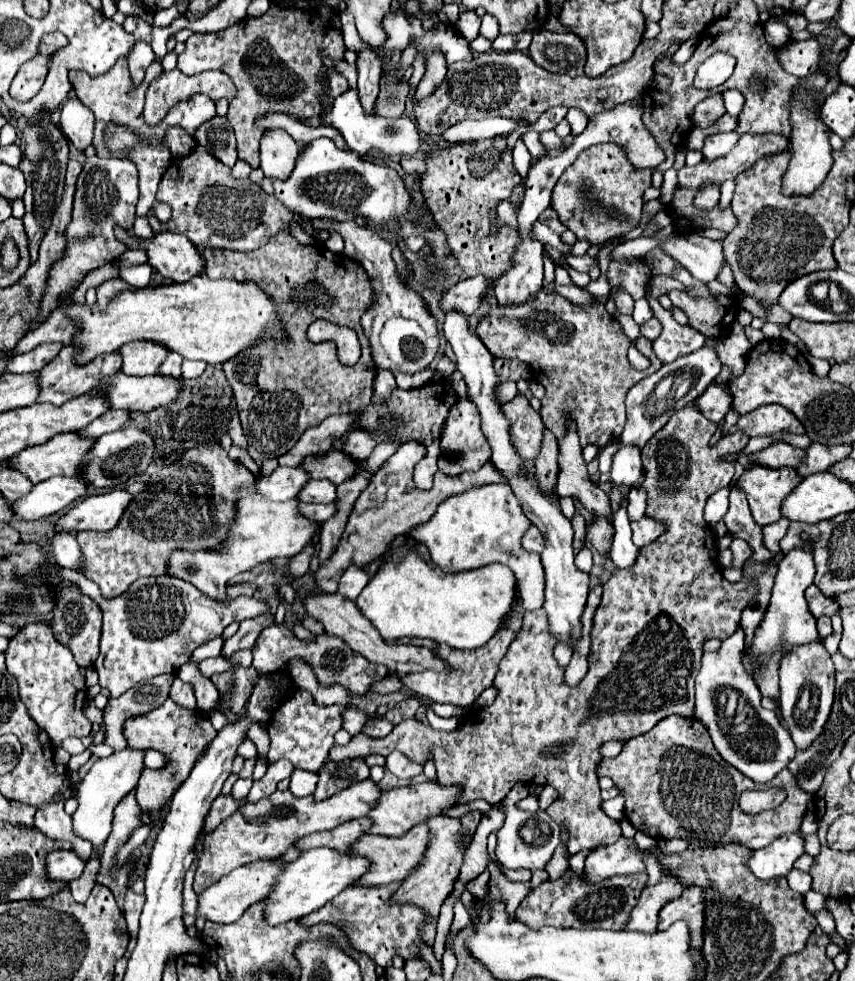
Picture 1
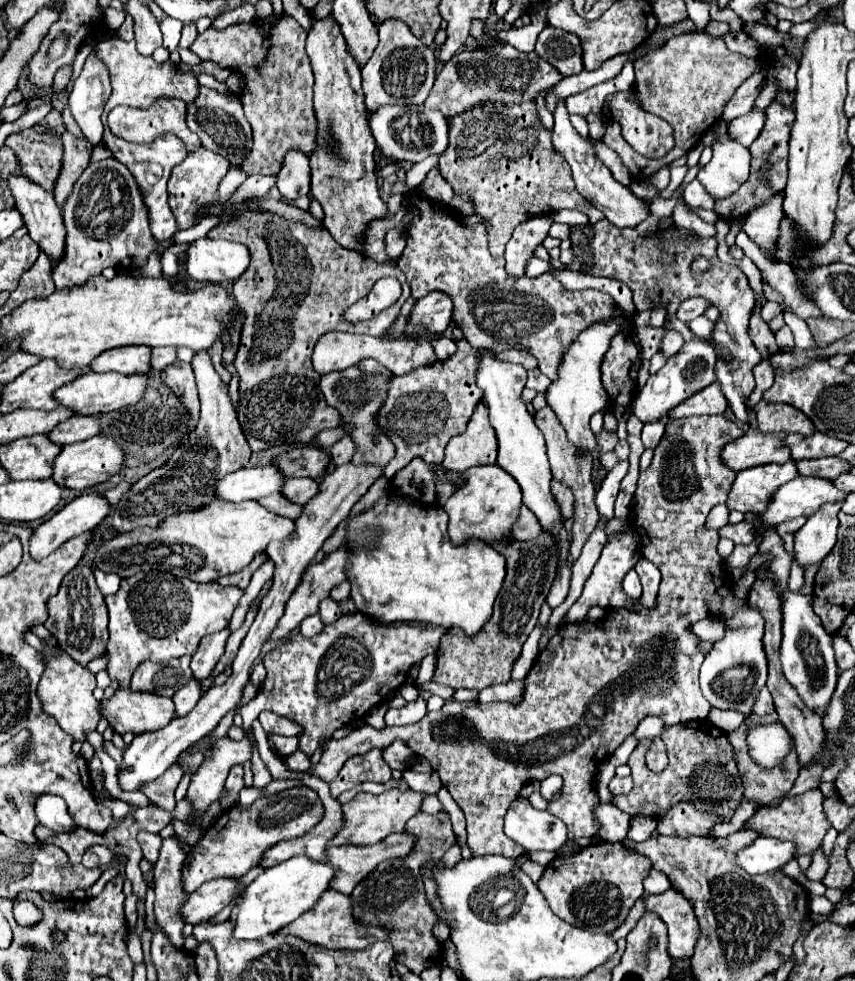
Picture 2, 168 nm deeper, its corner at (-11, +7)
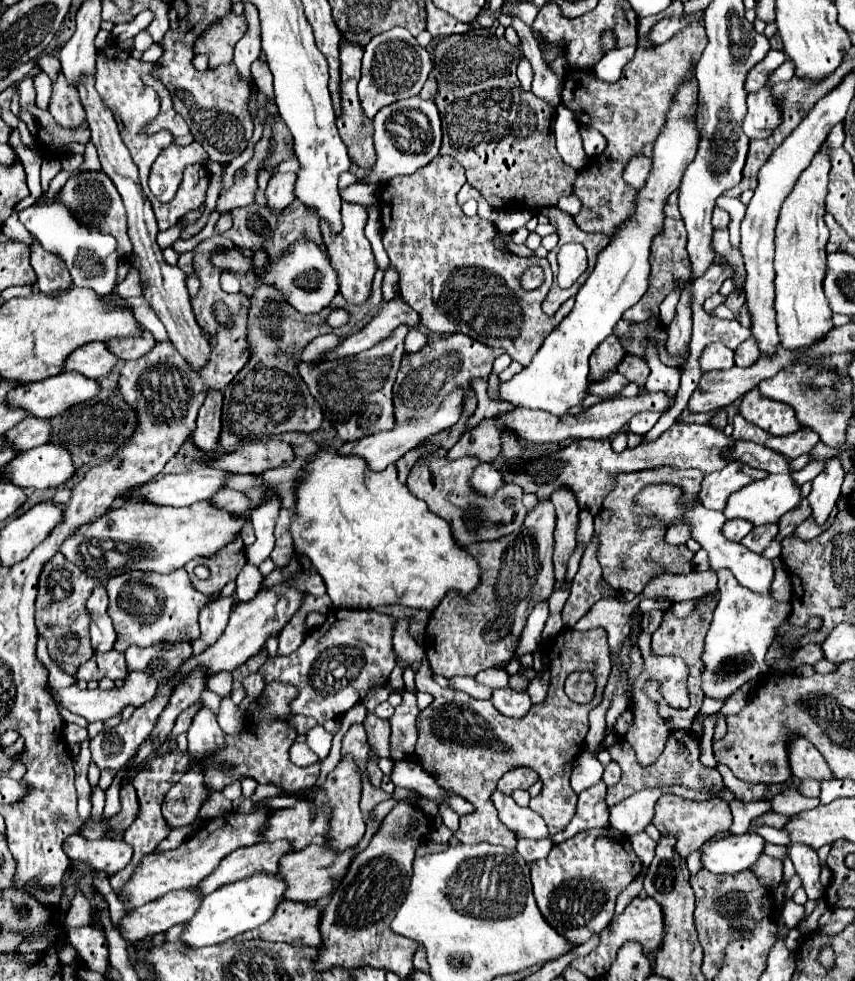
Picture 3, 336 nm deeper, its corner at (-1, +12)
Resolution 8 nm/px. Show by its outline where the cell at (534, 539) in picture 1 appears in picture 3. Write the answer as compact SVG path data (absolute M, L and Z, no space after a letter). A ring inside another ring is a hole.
M426 456L420 458L408 474L408 490L424 500L440 518L444 518L452 532L454 540L462 544L462 548L482 542L482 540L498 540L506 534L512 534L514 530L522 528L526 508L522 504L522 488L516 484L504 484L498 488L494 496L482 496L480 492L474 494L474 488L470 488L470 472L480 464L480 460L474 460L474 456L462 456L458 460L450 460L446 456Z

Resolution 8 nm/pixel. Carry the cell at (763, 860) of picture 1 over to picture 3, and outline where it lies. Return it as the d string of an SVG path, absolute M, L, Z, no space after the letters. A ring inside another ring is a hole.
M758 834L728 836L702 850L702 866L714 874L736 874L750 868L762 850L764 840Z

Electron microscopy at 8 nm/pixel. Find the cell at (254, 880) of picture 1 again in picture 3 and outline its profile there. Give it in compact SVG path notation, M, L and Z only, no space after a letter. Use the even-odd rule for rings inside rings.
M194 888L170 892L134 912L126 912L120 922L120 936L130 944L138 944L148 936L166 932L168 928L190 920L198 910L202 896Z

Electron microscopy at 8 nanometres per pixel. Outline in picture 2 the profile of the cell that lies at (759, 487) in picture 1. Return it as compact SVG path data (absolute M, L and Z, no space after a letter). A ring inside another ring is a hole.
M794 461L784 465L762 465L752 467L748 471L740 471L730 495L728 495L728 509L736 509L742 513L762 513L768 509L768 501L772 501L772 493L780 489L784 483L798 477L798 469Z

